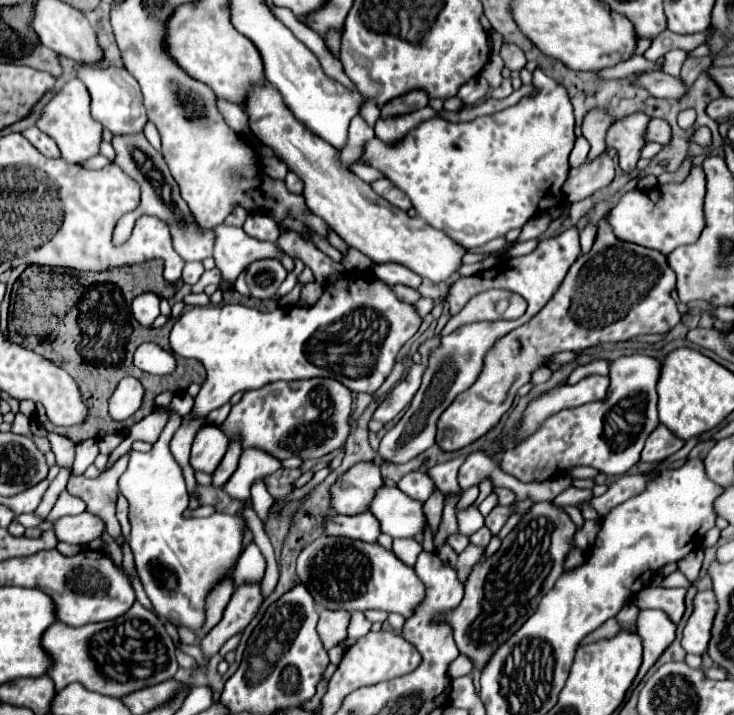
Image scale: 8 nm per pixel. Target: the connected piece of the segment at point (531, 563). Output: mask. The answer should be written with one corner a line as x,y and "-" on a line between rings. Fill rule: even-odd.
538,502
522,514
498,552
474,564
464,582
464,600
446,614
460,654
468,656
474,668
484,670
494,652
536,612
540,600
564,572
564,560
574,548
574,532
574,522
560,506

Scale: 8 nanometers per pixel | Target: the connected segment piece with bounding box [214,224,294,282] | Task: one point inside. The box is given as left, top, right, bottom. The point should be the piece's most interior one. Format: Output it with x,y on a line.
234,249

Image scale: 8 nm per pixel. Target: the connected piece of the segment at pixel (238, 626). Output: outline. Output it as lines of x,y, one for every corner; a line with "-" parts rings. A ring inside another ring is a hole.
258,584
240,586
232,594
232,598
230,598
230,602
224,610
222,620
202,638
200,648
204,650
204,654
210,658
212,654
216,654
222,648
222,644
230,636
244,630
250,624
250,620
254,618
260,604
262,604
262,596
260,596
260,586

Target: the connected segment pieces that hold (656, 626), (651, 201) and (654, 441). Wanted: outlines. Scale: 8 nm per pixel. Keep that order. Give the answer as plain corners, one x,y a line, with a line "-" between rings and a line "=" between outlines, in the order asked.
640,610
638,614
638,636
644,644
644,662
638,672
638,680
658,660
658,656
674,640
676,624
662,610
=
700,166
692,168
682,184
660,184
648,192
630,190
608,212
606,222
614,236
624,242
634,242
668,256
674,248
694,244
702,232
702,200
706,194
706,180
=
660,424
646,440
646,446
640,454
640,460
642,462
648,462
648,464
658,464
662,462
664,458
676,454
680,448
684,446
684,440
678,440
664,424

